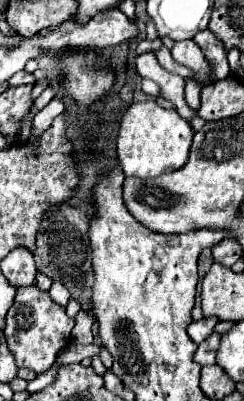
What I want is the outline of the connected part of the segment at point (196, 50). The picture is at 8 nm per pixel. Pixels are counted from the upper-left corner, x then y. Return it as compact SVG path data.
M185 40L185 42L175 42L173 48L171 48L171 54L173 58L183 64L183 66L189 66L191 70L197 72L199 80L201 80L201 86L207 84L207 76L211 72L201 48L193 42L193 40Z

